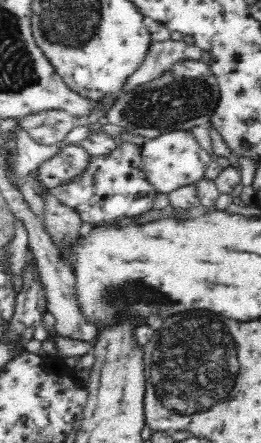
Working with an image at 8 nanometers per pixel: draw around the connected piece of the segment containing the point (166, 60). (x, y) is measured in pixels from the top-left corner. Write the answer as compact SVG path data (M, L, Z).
M152 41L146 62L138 68L138 72L128 80L126 91L132 90L137 84L148 82L163 74L172 63L182 59L194 59L200 61L204 56L204 49L198 45L188 45L183 41Z

